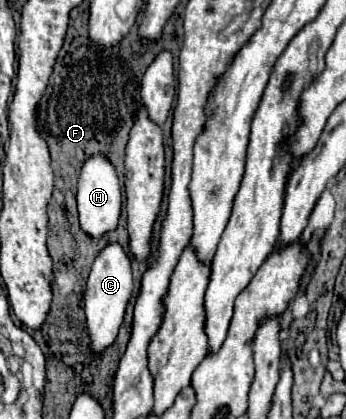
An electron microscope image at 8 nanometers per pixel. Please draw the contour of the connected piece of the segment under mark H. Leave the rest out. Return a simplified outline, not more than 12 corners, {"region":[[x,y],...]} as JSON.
{"region":[[93,154],[81,168],[77,208],[91,238],[115,230],[121,188],[111,162]]}

